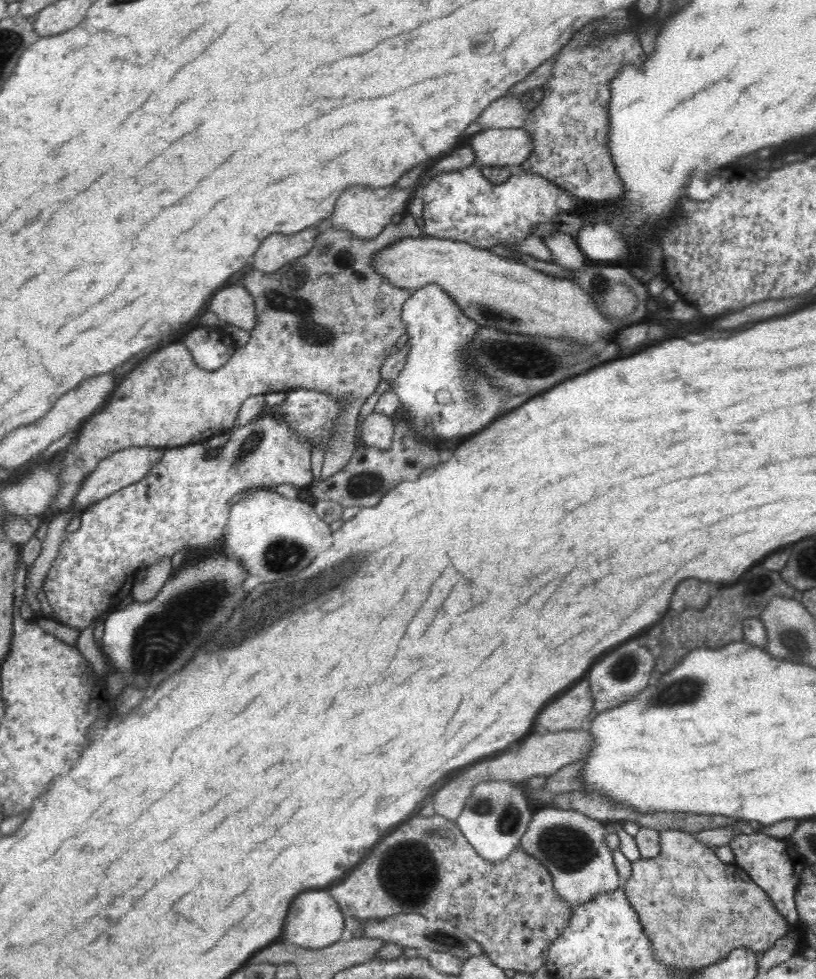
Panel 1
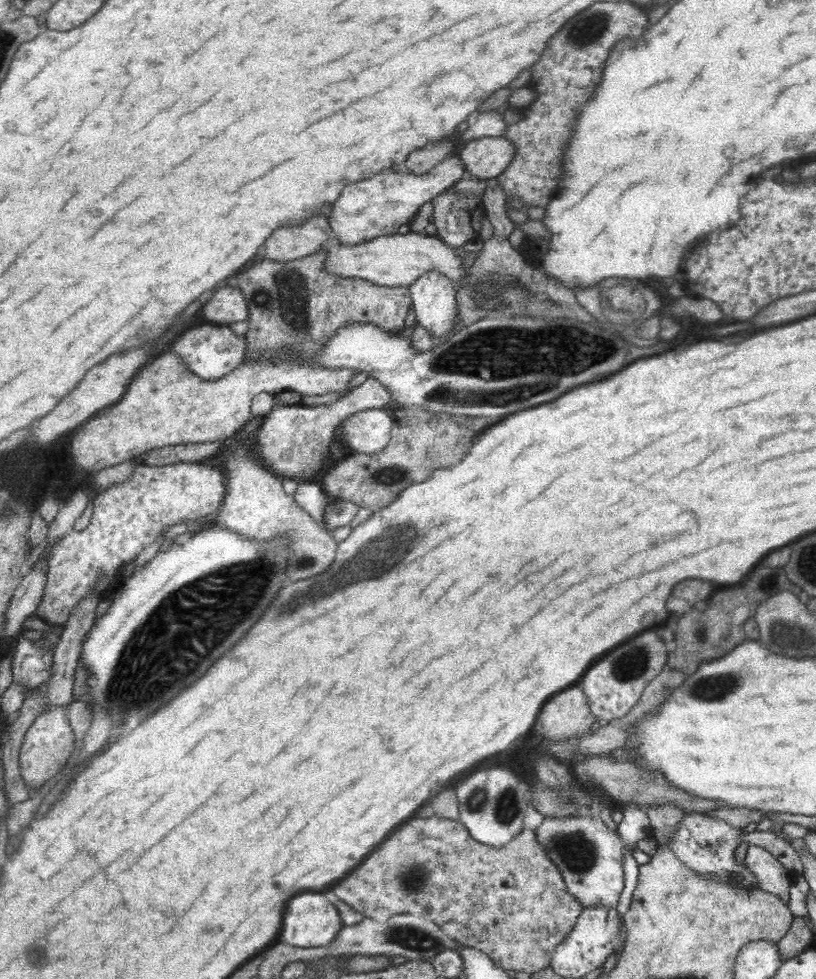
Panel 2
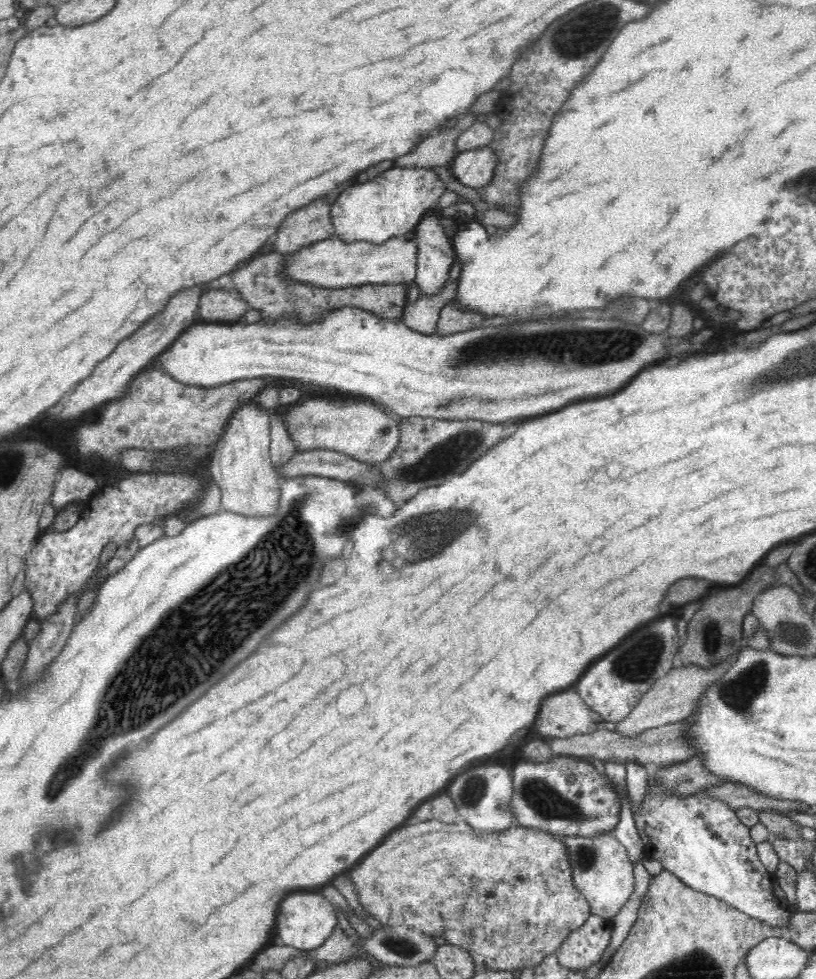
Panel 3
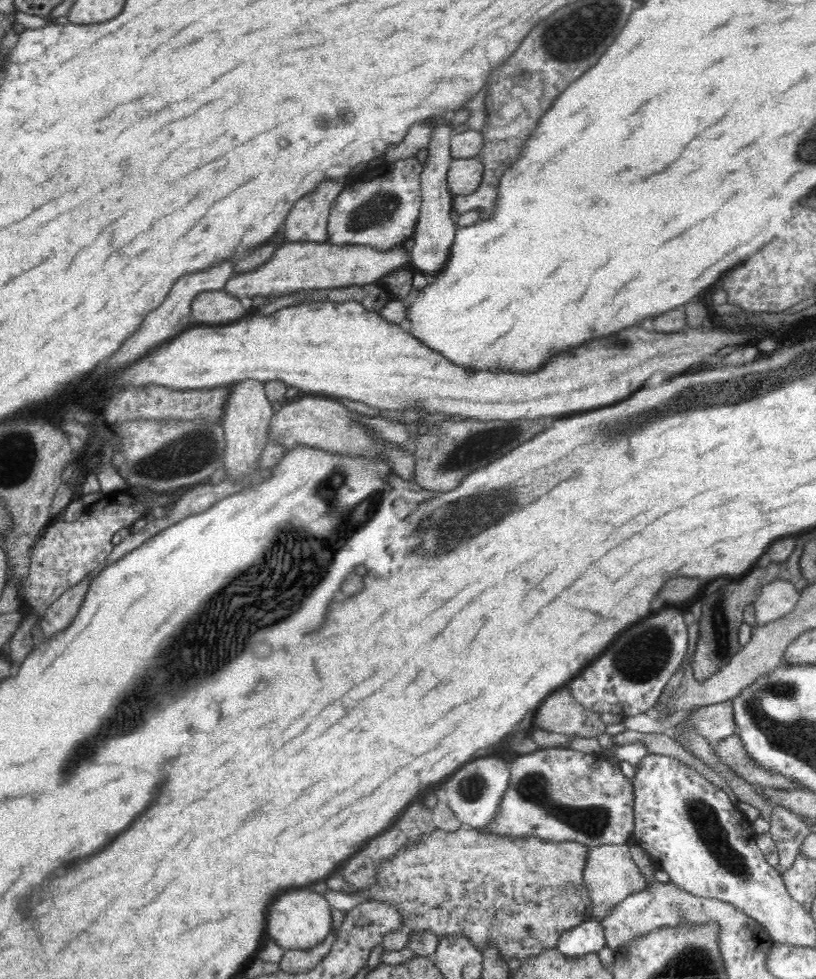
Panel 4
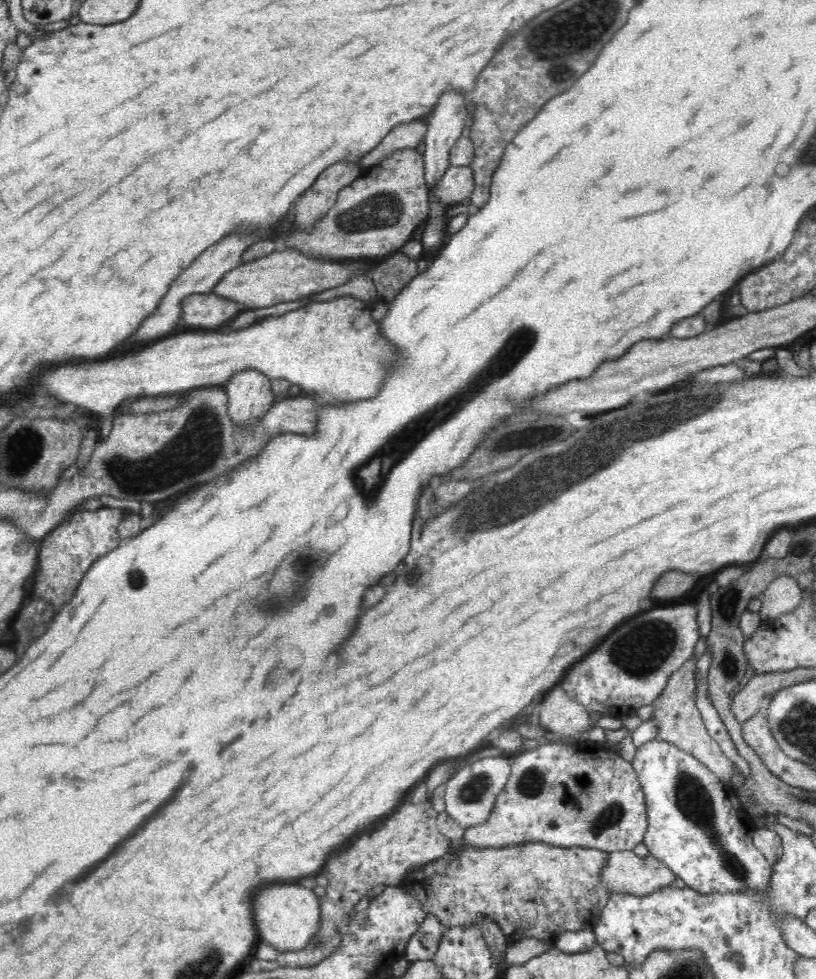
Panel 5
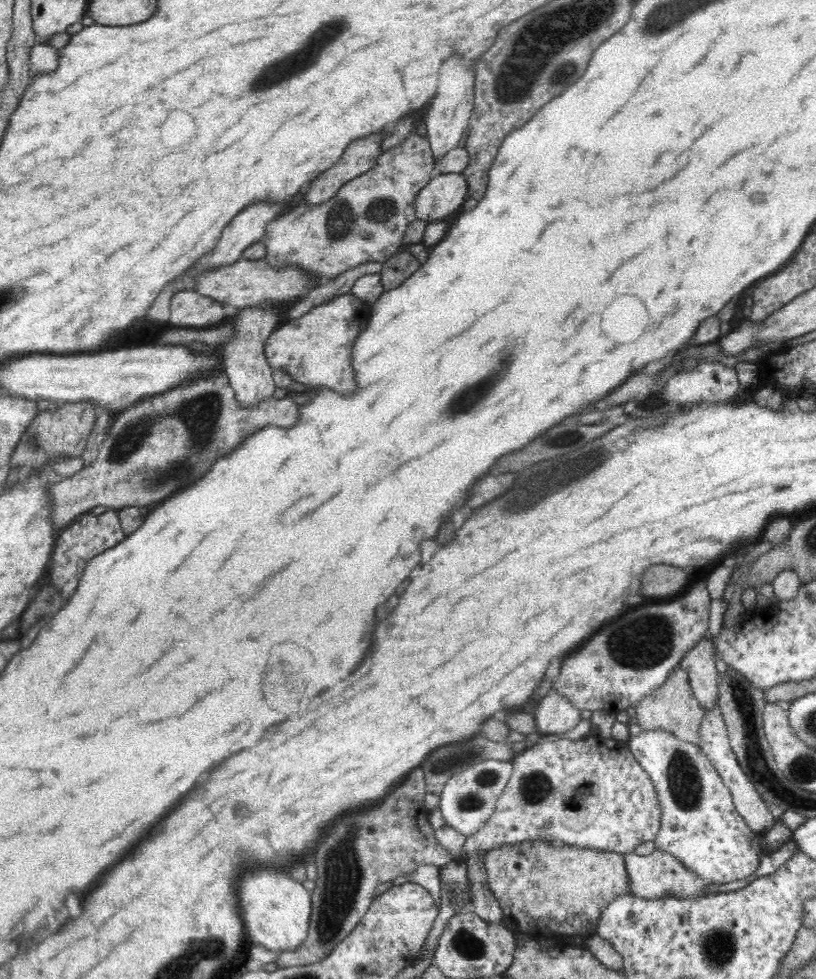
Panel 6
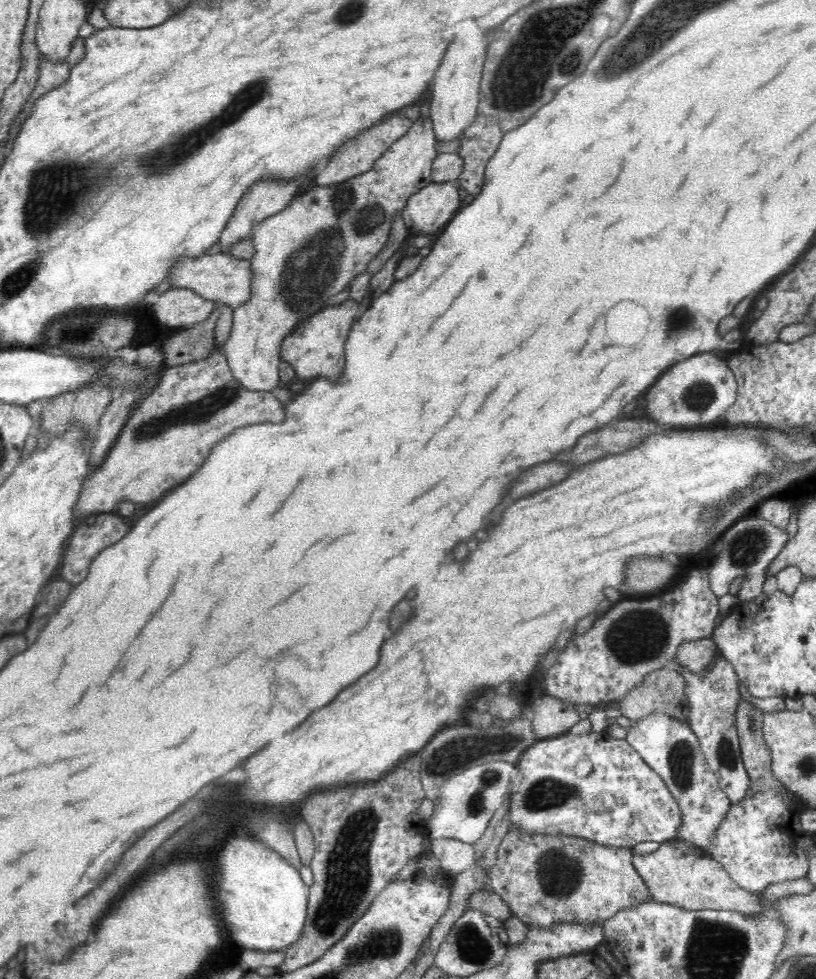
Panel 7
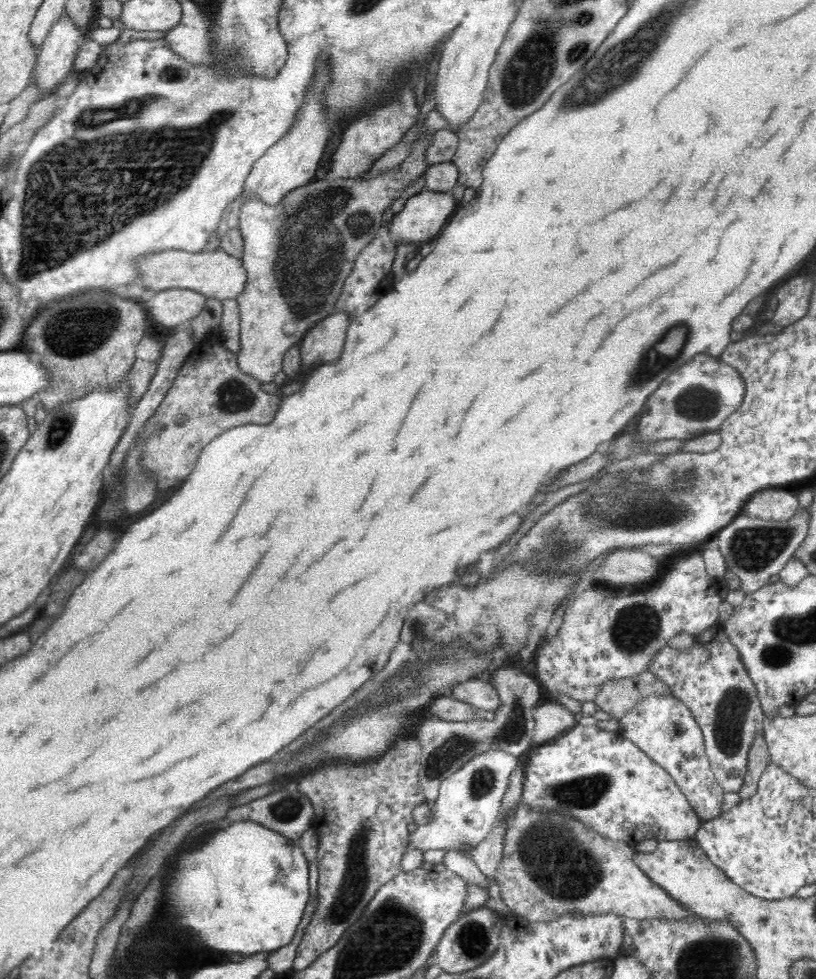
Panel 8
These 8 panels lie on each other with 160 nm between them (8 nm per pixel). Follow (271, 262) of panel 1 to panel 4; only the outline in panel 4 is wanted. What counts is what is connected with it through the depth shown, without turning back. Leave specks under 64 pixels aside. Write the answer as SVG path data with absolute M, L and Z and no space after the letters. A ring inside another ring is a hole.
M326 180L310 196L304 196L294 204L284 222L284 234L288 242L328 243L329 211L334 198L342 192L342 182Z

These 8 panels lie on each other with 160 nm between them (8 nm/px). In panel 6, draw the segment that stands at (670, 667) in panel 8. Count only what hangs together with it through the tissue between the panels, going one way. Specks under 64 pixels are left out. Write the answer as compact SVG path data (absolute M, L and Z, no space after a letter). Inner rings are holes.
M716 702L716 706L712 706L712 710L702 707L702 711L704 711L704 718L702 718L702 724L700 724L700 747L714 765L714 768L718 771L724 784L730 789L736 810L747 822L748 827L756 833L770 831L774 827L774 824L776 824L776 818L774 818L772 812L768 810L763 798L756 792L754 785L752 785L750 779L740 766L737 756L730 746L726 725L719 705Z

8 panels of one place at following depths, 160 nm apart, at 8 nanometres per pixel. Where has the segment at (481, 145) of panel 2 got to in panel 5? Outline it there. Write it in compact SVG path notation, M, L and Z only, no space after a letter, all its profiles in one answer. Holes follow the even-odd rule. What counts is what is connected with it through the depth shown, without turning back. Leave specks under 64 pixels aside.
M450 165L440 182L429 191L429 197L438 199L447 206L460 204L474 190L474 173L470 166Z

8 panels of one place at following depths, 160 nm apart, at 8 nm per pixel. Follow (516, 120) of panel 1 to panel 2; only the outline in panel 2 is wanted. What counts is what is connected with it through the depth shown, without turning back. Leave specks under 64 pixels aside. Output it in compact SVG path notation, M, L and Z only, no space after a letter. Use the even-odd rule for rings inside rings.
M482 111L473 116L467 130L458 134L457 139L468 143L472 140L480 140L480 138L503 136L506 128L506 120L502 114L497 111Z

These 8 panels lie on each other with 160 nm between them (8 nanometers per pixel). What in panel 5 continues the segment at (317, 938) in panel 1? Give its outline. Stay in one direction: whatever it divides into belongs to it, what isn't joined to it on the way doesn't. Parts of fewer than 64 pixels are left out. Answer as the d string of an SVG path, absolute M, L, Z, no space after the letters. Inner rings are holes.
M284 884L284 886L270 886L256 894L254 900L254 918L260 936L278 948L284 950L300 950L308 946L312 936L320 926L320 898L313 890L298 886L298 884Z

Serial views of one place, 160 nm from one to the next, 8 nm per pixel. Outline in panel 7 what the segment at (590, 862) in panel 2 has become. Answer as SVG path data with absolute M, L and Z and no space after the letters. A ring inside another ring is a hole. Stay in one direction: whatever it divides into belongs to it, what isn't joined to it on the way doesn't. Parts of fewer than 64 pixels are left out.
M671 839L661 844L658 850L645 856L633 856L632 863L638 875L644 879L650 899L662 904L672 904L690 911L728 910L755 916L766 910L762 897L743 890L727 874L727 871L708 852Z

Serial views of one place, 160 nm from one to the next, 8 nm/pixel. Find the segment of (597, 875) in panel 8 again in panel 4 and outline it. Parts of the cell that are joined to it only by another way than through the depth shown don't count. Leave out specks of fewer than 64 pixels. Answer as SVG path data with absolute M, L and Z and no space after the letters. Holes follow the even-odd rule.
M463 826L456 832L445 832L444 830L434 830L428 836L420 836L420 840L412 846L406 846L398 850L395 856L390 856L380 862L380 866L375 870L375 883L370 888L365 889L366 900L378 901L394 907L401 916L401 921L406 931L428 930L437 934L439 938L446 936L462 936L467 938L476 948L482 951L488 944L495 946L502 961L510 961L512 958L519 958L520 962L527 957L538 956L545 950L557 948L558 941L562 934L577 927L584 921L592 920L590 894L584 884L584 866L586 866L586 856L588 848L574 842L545 842L538 838L511 838L510 836L497 836L496 833L482 832L469 826Z

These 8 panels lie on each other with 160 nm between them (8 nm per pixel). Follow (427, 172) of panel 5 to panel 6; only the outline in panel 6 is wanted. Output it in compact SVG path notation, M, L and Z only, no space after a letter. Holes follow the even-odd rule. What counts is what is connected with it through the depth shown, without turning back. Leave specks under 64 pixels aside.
M450 56L440 72L440 84L433 102L424 120L427 126L427 138L435 162L440 162L444 155L458 147L464 133L468 130L470 116L475 103L475 80L472 64L462 62L458 56Z

